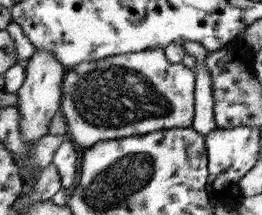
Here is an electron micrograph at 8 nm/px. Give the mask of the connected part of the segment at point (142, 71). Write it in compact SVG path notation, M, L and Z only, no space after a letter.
M158 47L109 59L85 61L68 68L60 112L67 120L67 138L85 149L113 139L149 135L171 128L190 128L195 115L195 72L181 63L171 64L164 49Z

